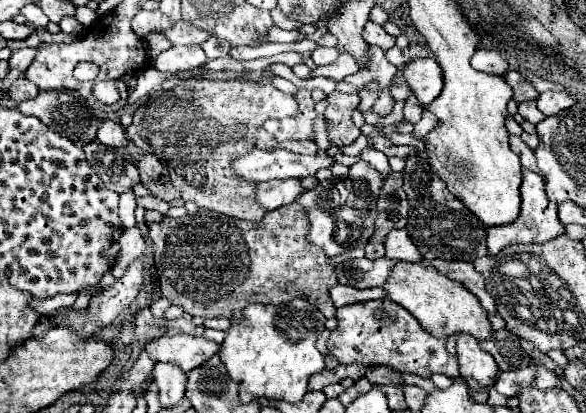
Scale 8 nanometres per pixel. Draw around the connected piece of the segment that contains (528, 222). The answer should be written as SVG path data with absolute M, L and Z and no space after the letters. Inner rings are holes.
M523 169L521 173L523 173L523 183L521 183L523 215L521 215L521 219L511 223L511 227L489 227L489 231L487 231L487 253L491 257L497 255L503 247L513 245L513 243L543 243L547 239L553 239L553 237L565 233L565 227L557 219L557 203L549 201L545 191L543 191L543 179L529 169Z

